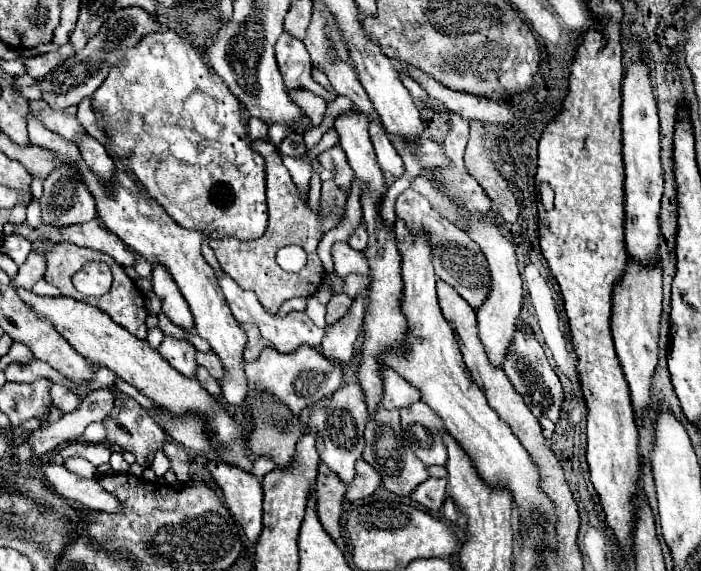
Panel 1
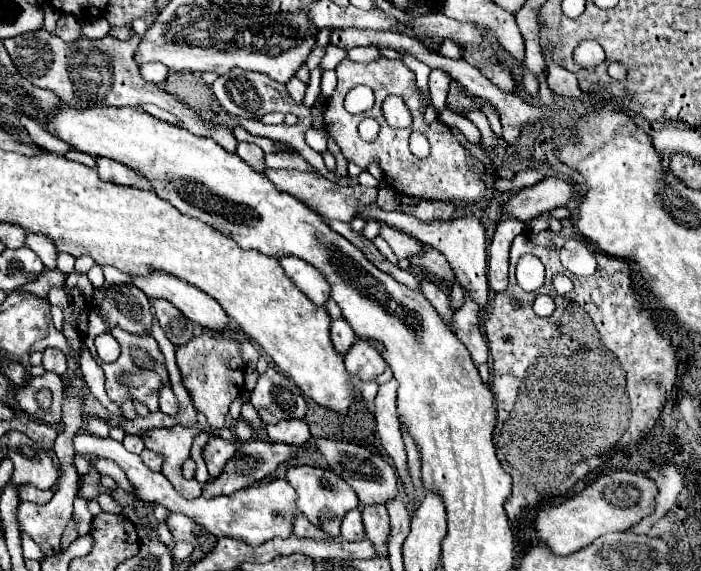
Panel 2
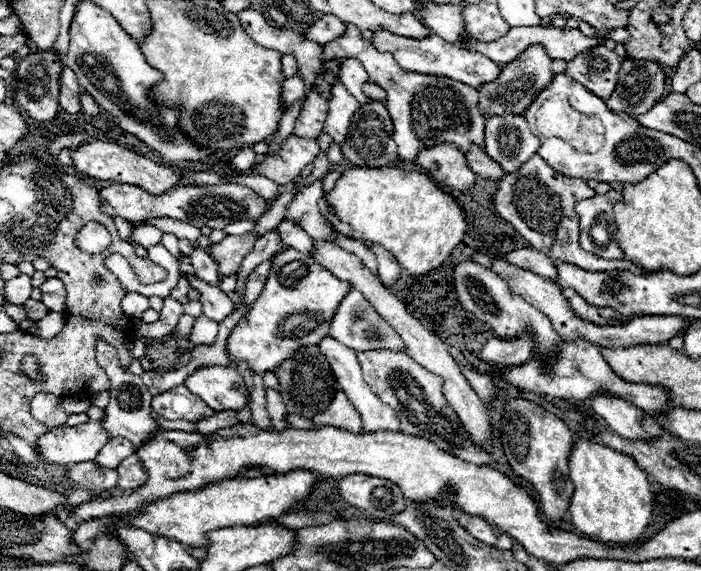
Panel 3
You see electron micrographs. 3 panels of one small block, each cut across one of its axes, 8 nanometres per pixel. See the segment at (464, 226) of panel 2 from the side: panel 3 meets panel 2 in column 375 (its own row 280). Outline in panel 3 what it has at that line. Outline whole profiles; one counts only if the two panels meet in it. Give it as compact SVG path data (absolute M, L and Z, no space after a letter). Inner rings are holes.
M196 248L196 250L192 250L192 252L188 254L188 258L190 258L190 264L192 264L192 268L194 268L194 272L196 272L196 276L198 276L200 280L218 286L218 282L220 282L218 266L216 266L216 262L210 258L208 252Z

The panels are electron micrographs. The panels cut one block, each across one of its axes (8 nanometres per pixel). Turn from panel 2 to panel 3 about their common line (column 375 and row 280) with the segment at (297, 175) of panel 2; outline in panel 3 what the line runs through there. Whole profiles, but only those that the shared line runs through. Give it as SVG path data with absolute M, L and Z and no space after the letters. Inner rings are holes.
M194 272L186 274L186 278L188 278L190 286L200 292L200 304L202 304L204 316L208 316L214 322L222 322L228 314L232 314L232 310L234 310L232 300L218 286L210 286L210 284L202 282Z

